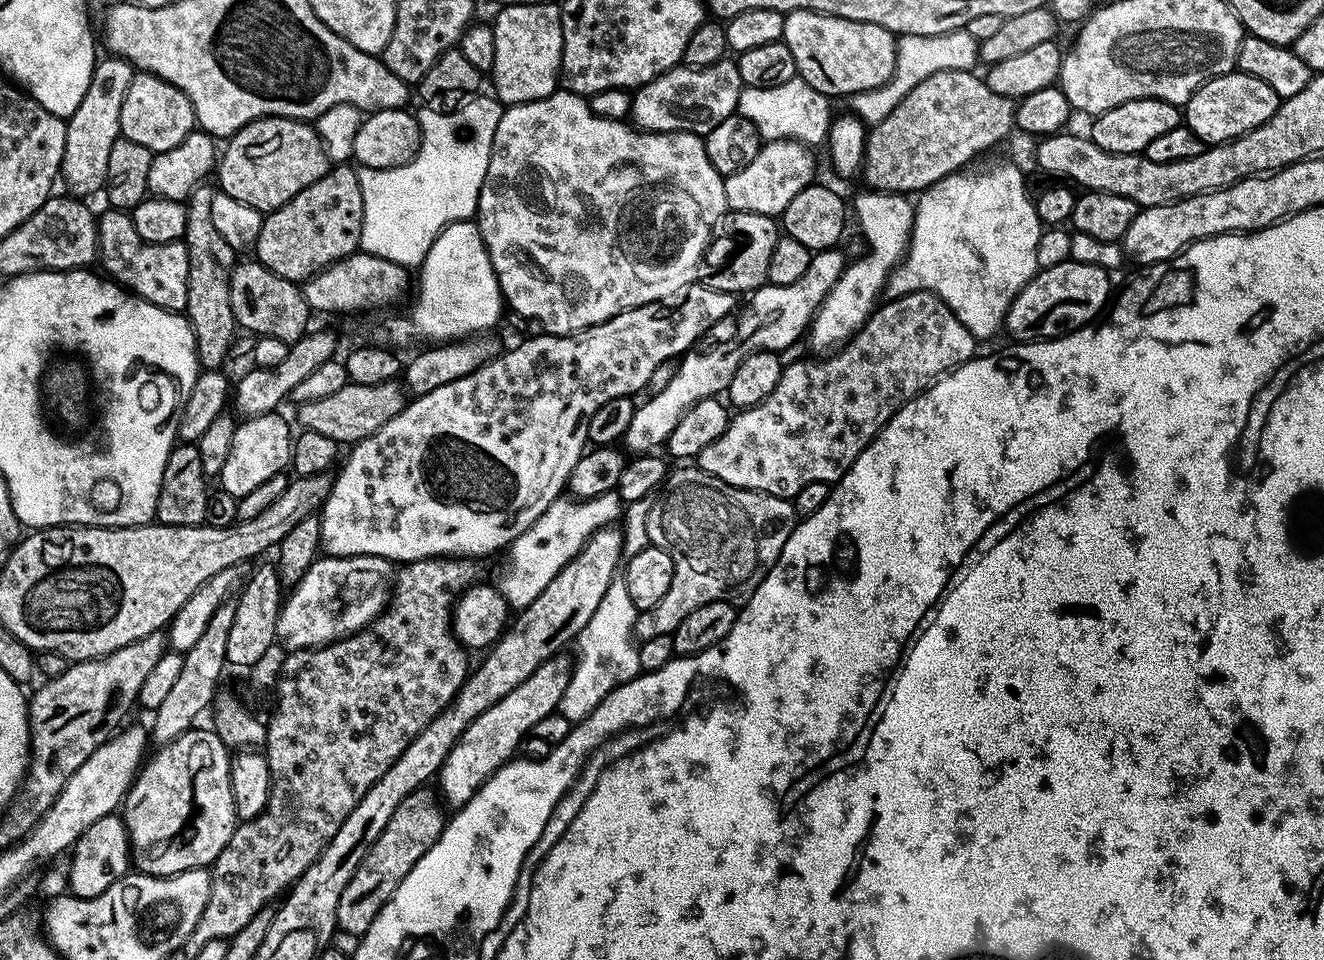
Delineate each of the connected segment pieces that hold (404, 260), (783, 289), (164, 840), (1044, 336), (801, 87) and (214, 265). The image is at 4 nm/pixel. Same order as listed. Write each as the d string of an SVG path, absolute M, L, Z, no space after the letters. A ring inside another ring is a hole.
M477 94L457 112L435 112L421 107L420 149L416 157L397 168L360 168L358 182L362 186L362 238L360 248L378 258L398 262L405 266L418 266L426 258L430 246L446 226L459 220L472 220L476 204L480 200L482 182L486 178L486 166L490 162L490 150L494 142L494 130L502 105L495 95Z
M839 247L827 248L825 252L815 253L814 260L817 265L828 264L828 272L824 272L820 276L819 267L815 263L806 266L806 274L804 280L807 281L808 288L805 286L774 286L773 284L763 284L756 292L751 293L748 309L741 314L740 320L744 324L748 324L748 336L752 340L756 340L754 344L755 351L758 352L775 352L779 353L791 344L797 343L805 335L806 329L810 324L810 314L820 309L820 304L826 298L826 294L830 294L830 290L834 286L834 282L838 282L838 278L844 275L846 267L846 259L840 253Z
M193 727L191 730L183 732L176 740L171 740L169 744L163 745L160 752L153 751L150 759L141 767L136 774L136 779L132 782L132 787L128 790L128 795L124 798L122 805L122 815L124 817L124 825L128 831L128 847L130 849L130 860L134 865L137 873L146 876L173 876L179 872L186 870L194 870L195 868L208 868L218 858L218 854L230 842L230 838L234 834L238 823L236 811L234 810L234 798L232 797L232 787L230 786L230 750L216 736L215 731L209 730L207 727Z
M1071 258L1058 262L1058 266L1041 268L1014 298L1004 319L1004 328L1016 342L1054 340L1067 332L1083 328L1109 307L1114 287L1108 280L1111 280L1110 273L1106 269Z
M798 74L794 78L790 78L790 82L782 82L782 86L744 87L738 98L738 112L739 115L754 124L761 141L798 140L809 146L817 146L816 144L823 145L825 143L825 133L827 133L829 125L828 119L833 115L832 108L828 104L831 104L829 97L814 90L810 86L810 82L806 82ZM795 92L805 92L808 95L808 112L812 116L806 117L804 124L802 121L796 120Z
M211 183L199 184L188 196L186 201L186 230L184 231L184 245L188 251L188 281L186 282L186 302L188 307L186 315L190 326L194 330L196 339L196 357L201 369L220 370L225 366L224 359L232 348L232 339L238 333L238 325L234 318L234 310L230 310L230 278L232 270L238 263L238 253L232 249L230 242L218 234L214 226L214 213L210 210L210 202L214 195L214 188Z

